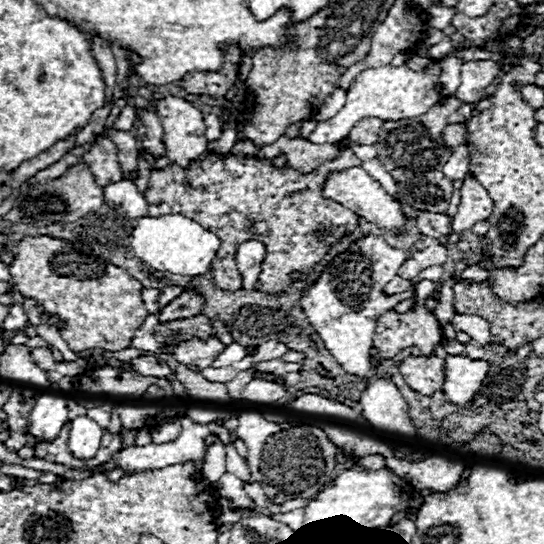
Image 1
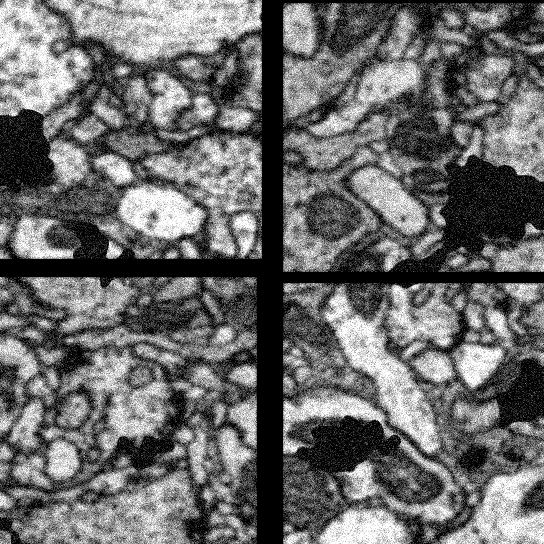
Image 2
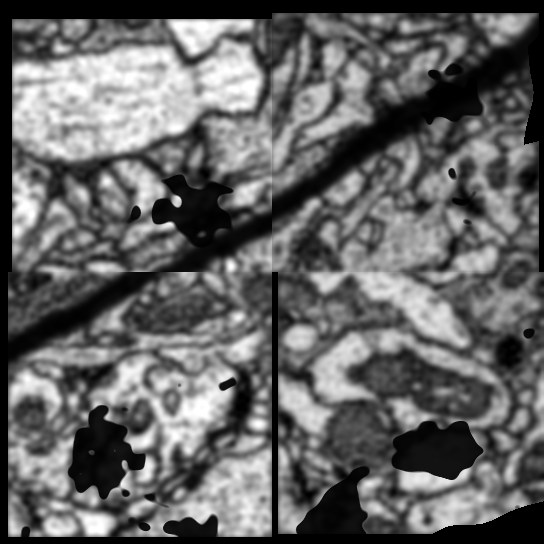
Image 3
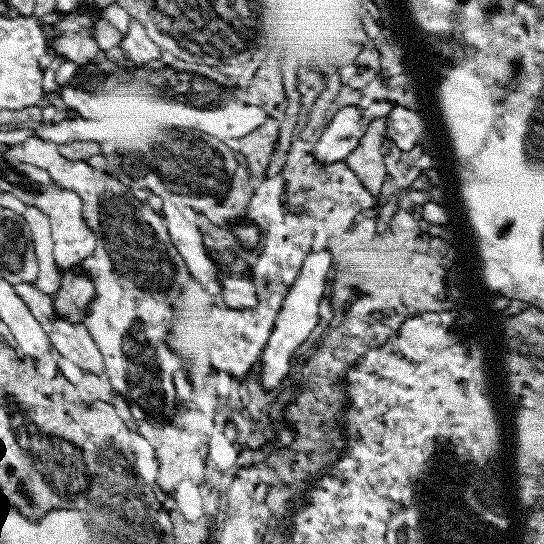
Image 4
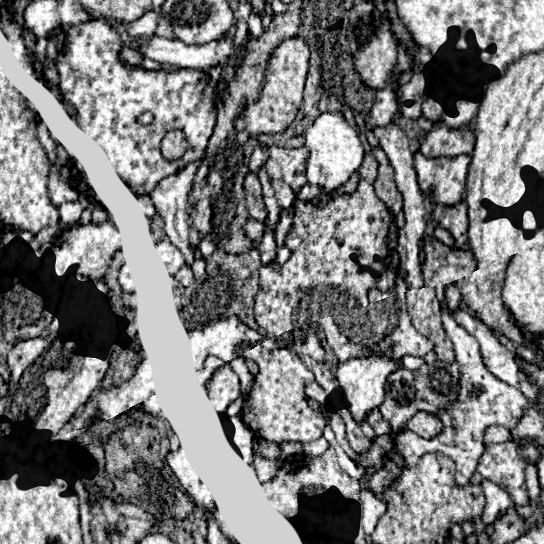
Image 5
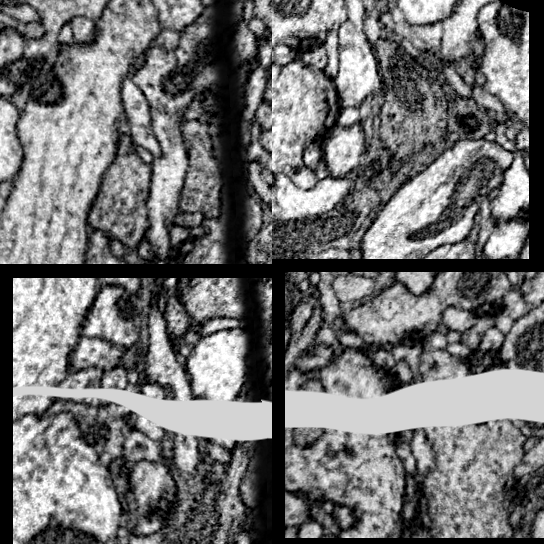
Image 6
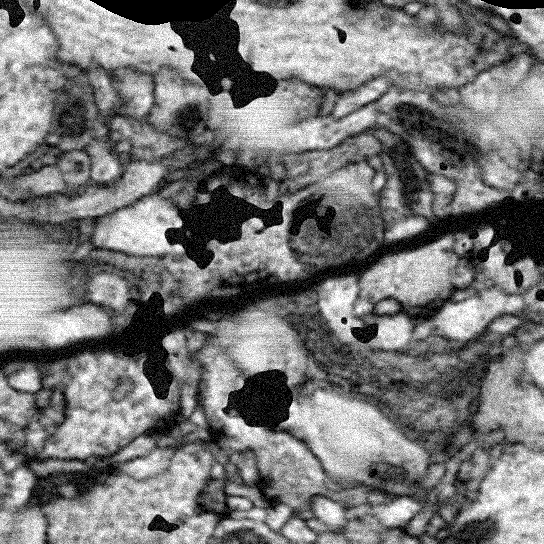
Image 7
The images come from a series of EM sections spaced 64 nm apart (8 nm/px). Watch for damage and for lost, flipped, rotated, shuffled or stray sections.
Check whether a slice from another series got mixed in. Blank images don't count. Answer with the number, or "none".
4

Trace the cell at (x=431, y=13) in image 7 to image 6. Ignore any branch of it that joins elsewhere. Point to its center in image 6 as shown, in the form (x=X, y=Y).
(x=83, y=28)

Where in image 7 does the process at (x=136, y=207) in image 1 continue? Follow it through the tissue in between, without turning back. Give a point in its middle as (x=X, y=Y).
(x=104, y=167)

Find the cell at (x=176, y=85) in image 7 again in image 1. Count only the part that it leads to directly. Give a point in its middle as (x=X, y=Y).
(x=184, y=135)

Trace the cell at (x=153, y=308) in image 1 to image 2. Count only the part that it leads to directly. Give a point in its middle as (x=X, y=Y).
(x=141, y=282)

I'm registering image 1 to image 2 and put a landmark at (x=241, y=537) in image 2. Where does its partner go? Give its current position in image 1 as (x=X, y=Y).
(x=261, y=518)

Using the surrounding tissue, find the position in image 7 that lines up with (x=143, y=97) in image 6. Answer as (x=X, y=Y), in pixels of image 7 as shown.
(x=383, y=92)

